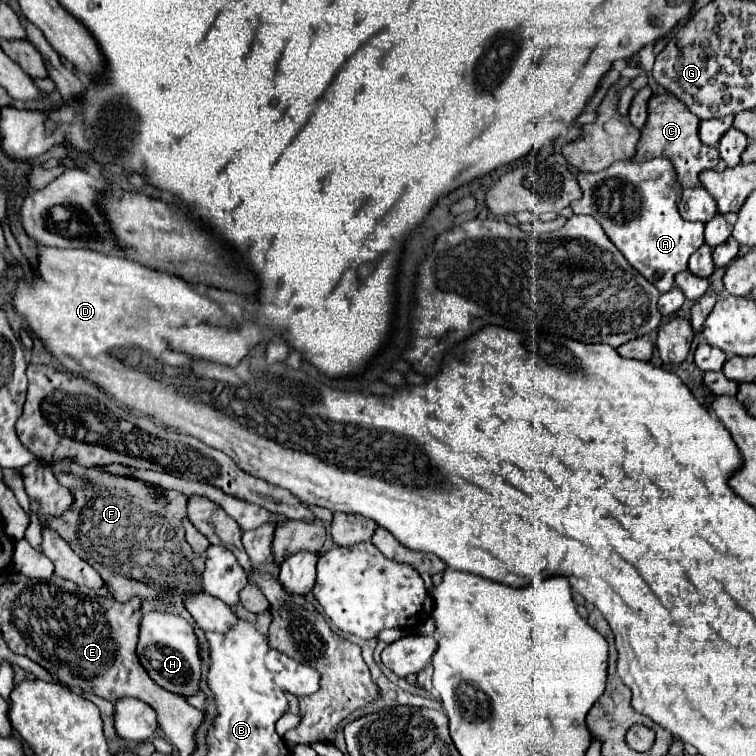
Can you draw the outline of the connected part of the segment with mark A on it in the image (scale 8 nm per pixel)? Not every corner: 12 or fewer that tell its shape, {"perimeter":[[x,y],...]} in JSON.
{"perimeter":[[664,158],[580,172],[590,214],[660,292],[704,224]]}

